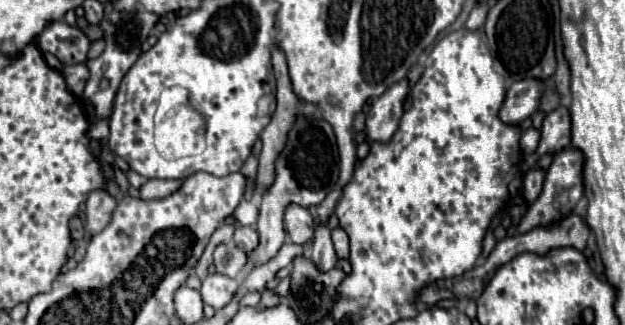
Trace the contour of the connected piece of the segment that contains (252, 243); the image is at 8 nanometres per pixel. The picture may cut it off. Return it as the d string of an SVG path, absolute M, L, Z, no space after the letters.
M238 226L236 232L234 232L234 242L236 242L236 246L240 250L250 252L258 244L258 232L254 228L250 228L250 226Z

